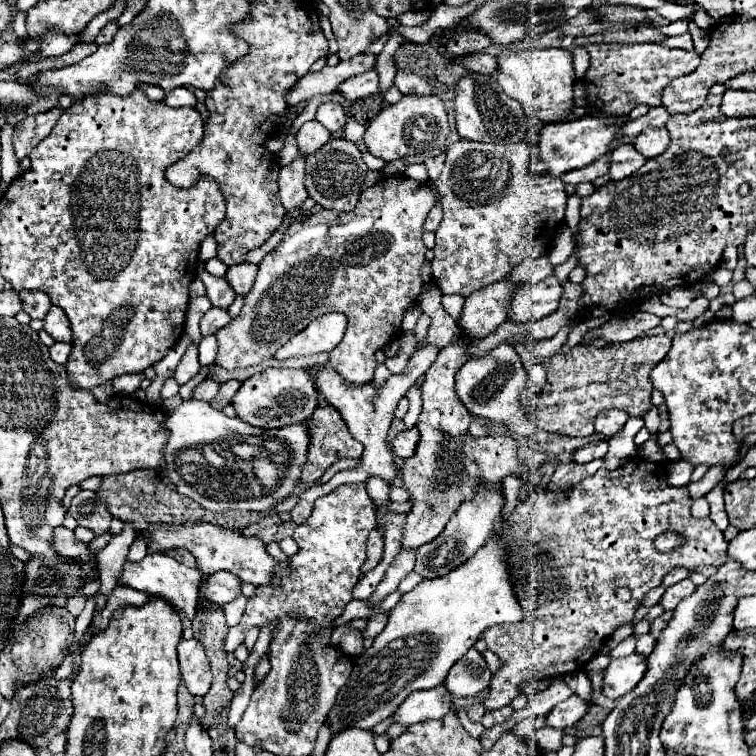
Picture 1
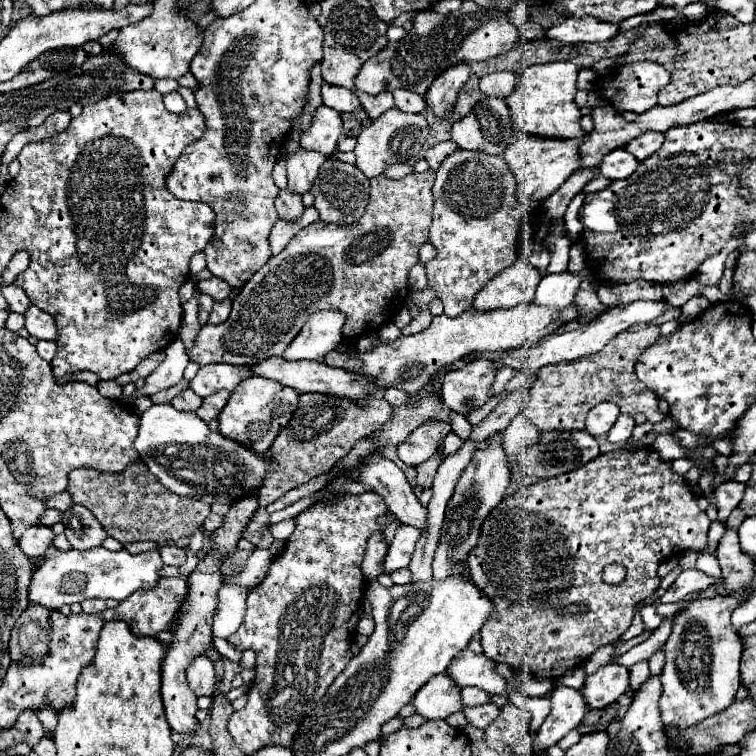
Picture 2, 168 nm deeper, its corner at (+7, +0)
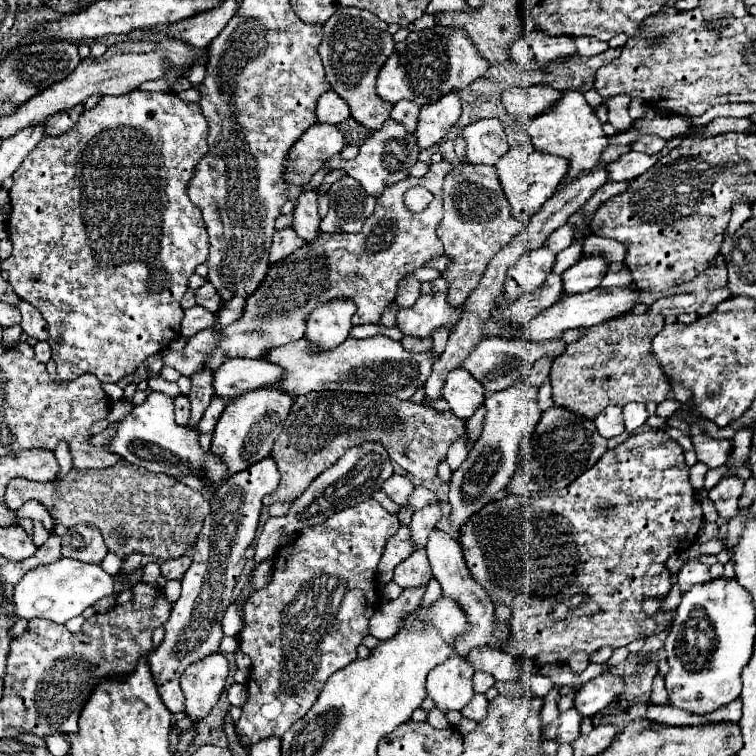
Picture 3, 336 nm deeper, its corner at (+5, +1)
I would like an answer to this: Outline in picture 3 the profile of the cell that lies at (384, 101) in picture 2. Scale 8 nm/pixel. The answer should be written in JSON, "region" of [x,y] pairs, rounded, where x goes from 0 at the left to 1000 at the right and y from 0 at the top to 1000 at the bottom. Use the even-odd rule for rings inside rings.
{"region":[[[455,9],[429,33],[429,52],[421,62],[439,118],[460,136],[466,157],[489,173],[500,173],[508,160],[516,157],[519,147],[519,142],[497,126],[497,102],[511,78],[521,70],[521,54],[511,38],[513,33],[500,28],[489,15]]]}

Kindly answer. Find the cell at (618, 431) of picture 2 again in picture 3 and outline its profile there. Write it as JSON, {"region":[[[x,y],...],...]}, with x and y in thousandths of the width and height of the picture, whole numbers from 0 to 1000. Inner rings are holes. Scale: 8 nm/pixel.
{"region":[[[852,533],[825,536],[825,562],[828,562],[828,570],[841,570],[844,565],[849,565],[854,560],[857,552],[860,549],[857,549]]]}

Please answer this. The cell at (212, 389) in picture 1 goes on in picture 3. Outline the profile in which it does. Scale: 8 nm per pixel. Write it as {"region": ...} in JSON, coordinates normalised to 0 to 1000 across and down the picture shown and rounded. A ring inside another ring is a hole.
{"region":[[[233,525],[230,528],[233,533],[233,549],[230,549],[230,557],[235,562],[246,562],[249,560],[249,552],[251,552],[251,528],[249,525]]]}

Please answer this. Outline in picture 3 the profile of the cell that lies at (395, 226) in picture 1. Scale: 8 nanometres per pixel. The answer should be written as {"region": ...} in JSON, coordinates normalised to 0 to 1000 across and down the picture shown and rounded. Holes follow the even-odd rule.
{"region":[[[582,213],[569,218],[558,237],[537,234],[534,239],[513,247],[505,261],[500,261],[497,279],[484,290],[474,308],[423,308],[415,321],[402,324],[389,337],[384,337],[384,343],[357,353],[341,385],[328,393],[325,411],[315,427],[288,433],[286,438],[272,435],[249,448],[241,464],[214,464],[214,480],[251,499],[270,483],[288,488],[299,475],[307,472],[341,475],[354,459],[368,459],[399,448],[410,411],[421,406],[421,401],[431,401],[447,393],[463,393],[471,398],[474,411],[466,422],[468,430],[500,427],[505,411],[524,396],[526,372],[537,361],[561,353],[569,343],[587,337],[577,300],[587,287],[585,239],[598,224],[601,216]],[[548,245],[563,247],[577,261],[558,282],[545,282],[534,274],[534,255]]]}

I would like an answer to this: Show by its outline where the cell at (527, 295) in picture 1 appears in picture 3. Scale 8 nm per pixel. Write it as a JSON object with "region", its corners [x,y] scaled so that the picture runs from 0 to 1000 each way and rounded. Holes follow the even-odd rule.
{"region":[[[772,340],[762,351],[757,351],[751,358],[746,358],[743,372],[746,372],[746,388],[762,390],[762,388],[775,388],[780,382],[794,380],[796,366],[804,361],[804,348],[799,340]]]}

